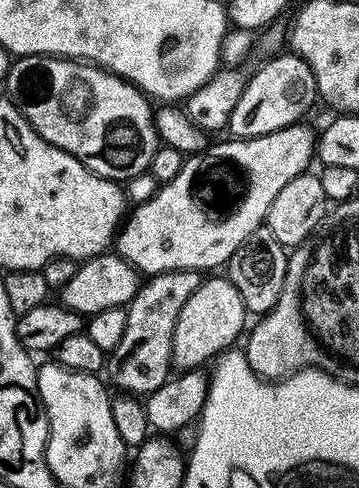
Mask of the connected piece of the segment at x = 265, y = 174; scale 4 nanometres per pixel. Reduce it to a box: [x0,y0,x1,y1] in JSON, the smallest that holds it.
[116,123,317,275]

